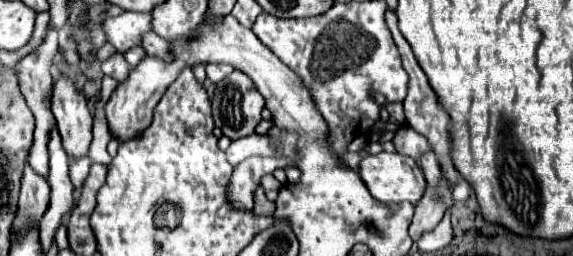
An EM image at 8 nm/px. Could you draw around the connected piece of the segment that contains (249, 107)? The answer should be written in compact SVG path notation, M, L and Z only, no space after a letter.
M234 70L230 76L226 76L222 82L216 84L216 92L214 92L214 98L212 98L212 116L214 116L216 126L230 140L250 136L262 120L262 116L260 116L262 108L264 108L264 96L254 88L254 84L250 82L250 78L244 72Z

